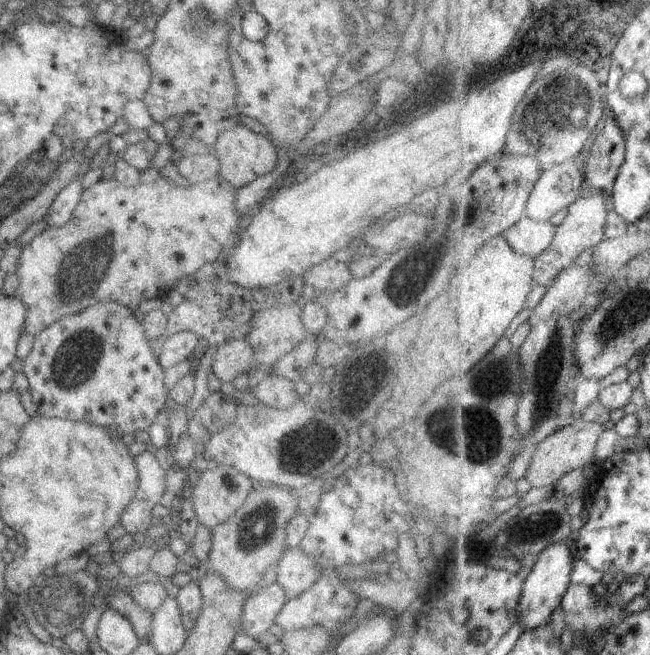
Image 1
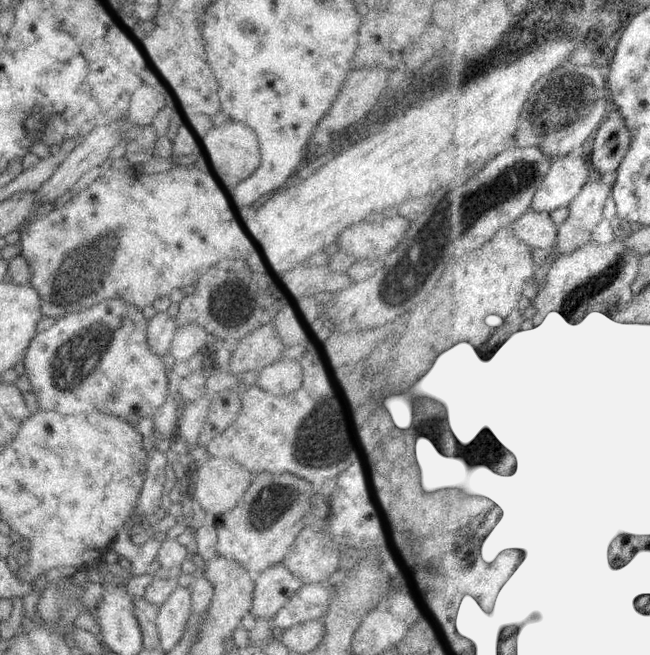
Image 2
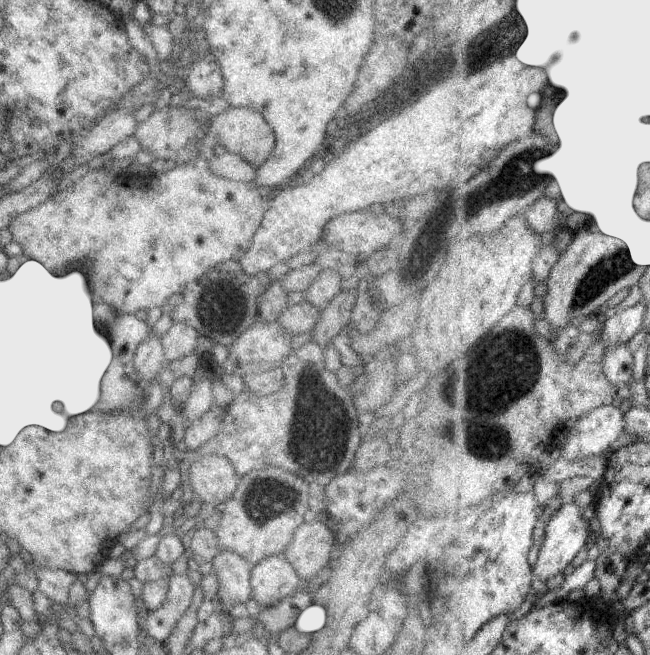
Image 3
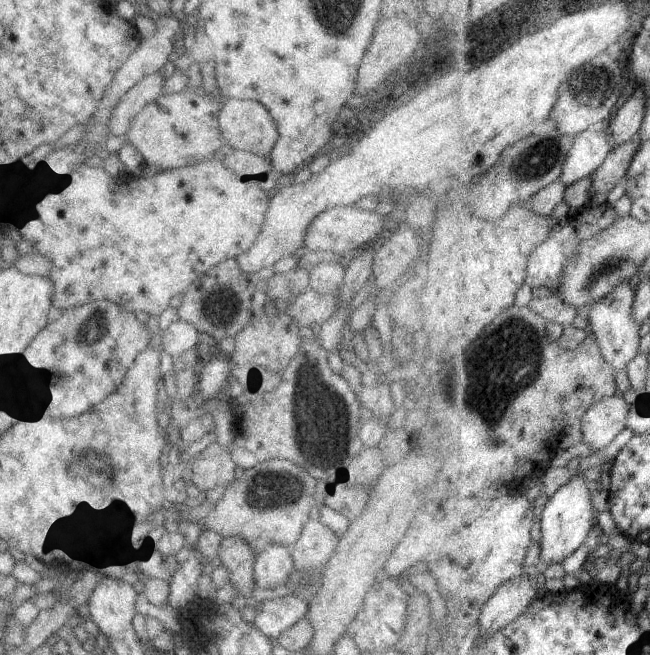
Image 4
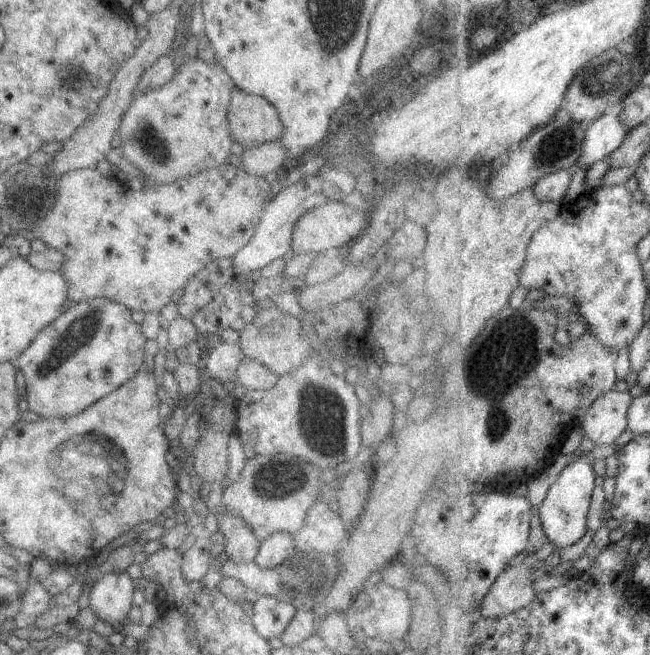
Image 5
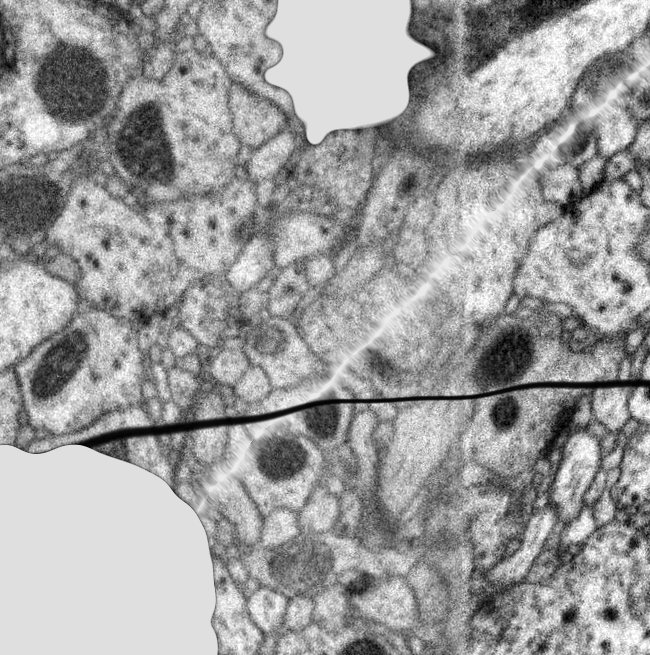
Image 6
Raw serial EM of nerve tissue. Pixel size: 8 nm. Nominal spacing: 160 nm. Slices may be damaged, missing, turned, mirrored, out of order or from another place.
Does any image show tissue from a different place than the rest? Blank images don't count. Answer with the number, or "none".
none

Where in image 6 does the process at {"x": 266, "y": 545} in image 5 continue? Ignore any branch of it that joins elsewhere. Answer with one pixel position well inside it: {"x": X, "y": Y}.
{"x": 281, "y": 526}

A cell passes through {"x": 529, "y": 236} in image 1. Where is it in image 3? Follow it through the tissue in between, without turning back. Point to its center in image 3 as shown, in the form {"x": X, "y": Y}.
{"x": 543, "y": 217}

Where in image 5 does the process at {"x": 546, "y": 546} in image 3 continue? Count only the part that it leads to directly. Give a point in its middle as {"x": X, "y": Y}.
{"x": 563, "y": 517}

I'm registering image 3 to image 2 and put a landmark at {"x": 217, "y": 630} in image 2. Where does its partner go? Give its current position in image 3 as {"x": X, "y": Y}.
{"x": 214, "y": 632}

